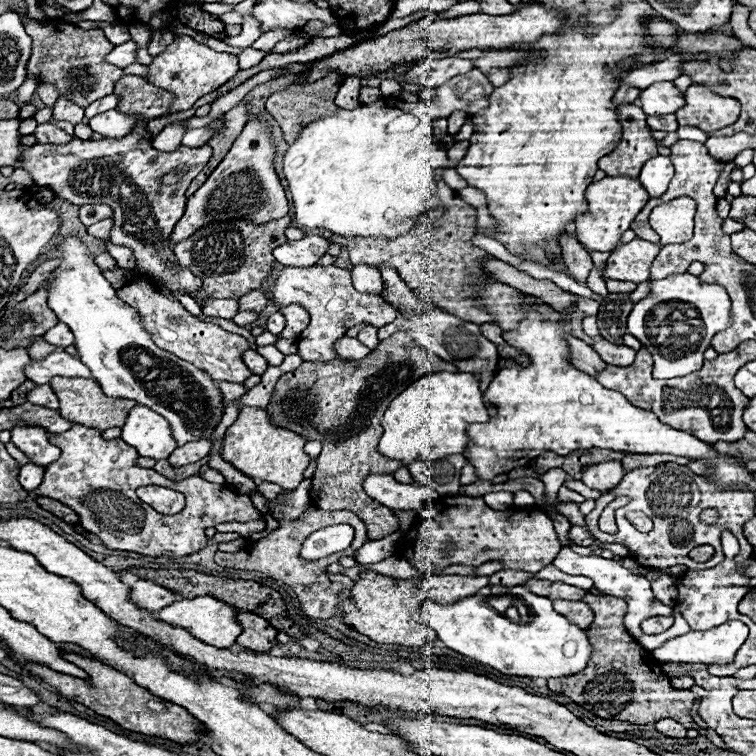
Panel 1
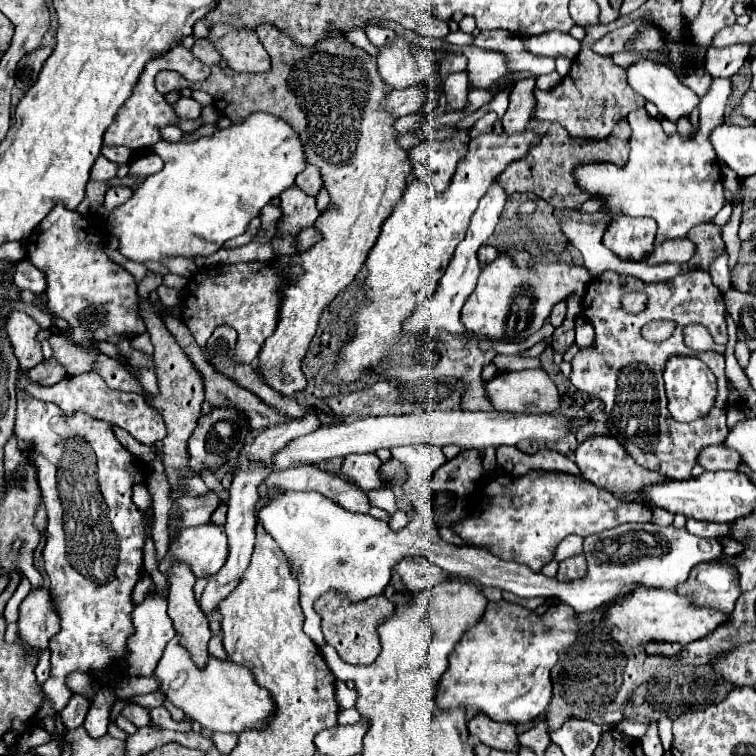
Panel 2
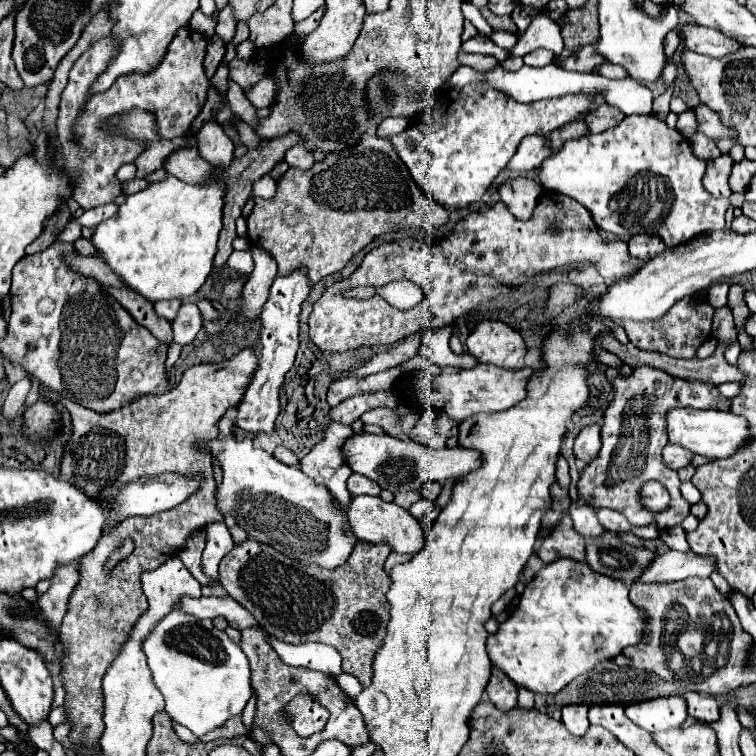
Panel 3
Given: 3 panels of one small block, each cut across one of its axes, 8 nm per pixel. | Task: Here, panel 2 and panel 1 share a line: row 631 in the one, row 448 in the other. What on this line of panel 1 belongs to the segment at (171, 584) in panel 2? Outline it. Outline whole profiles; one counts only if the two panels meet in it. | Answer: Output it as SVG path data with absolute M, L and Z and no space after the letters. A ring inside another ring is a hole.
M196 440L196 442L188 442L184 446L178 446L170 456L168 456L168 462L172 466L186 466L186 464L192 464L192 462L198 462L202 460L204 456L208 456L210 452L210 446L212 442L210 440Z

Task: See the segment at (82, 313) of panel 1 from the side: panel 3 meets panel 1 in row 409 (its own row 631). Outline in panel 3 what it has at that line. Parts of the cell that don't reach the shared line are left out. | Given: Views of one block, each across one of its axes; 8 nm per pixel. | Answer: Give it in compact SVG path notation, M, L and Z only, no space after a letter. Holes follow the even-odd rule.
M174 610L152 628L142 642L142 650L148 658L152 680L164 696L164 710L196 736L204 736L240 714L252 696L250 668L242 648L226 632L214 628L212 620L198 620Z

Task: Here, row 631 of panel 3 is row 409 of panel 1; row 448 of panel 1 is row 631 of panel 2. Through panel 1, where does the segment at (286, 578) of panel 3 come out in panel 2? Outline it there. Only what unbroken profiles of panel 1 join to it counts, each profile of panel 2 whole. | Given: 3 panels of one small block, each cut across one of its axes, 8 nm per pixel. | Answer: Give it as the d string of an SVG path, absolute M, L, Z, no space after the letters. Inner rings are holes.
M338 592L322 594L314 602L314 610L322 618L322 634L324 640L336 648L338 656L346 660L348 664L368 666L376 662L380 654L380 640L378 640L378 626L386 622L394 614L394 604L390 604L384 596L376 596L372 600L364 600L362 604L350 604L344 596L338 596Z

